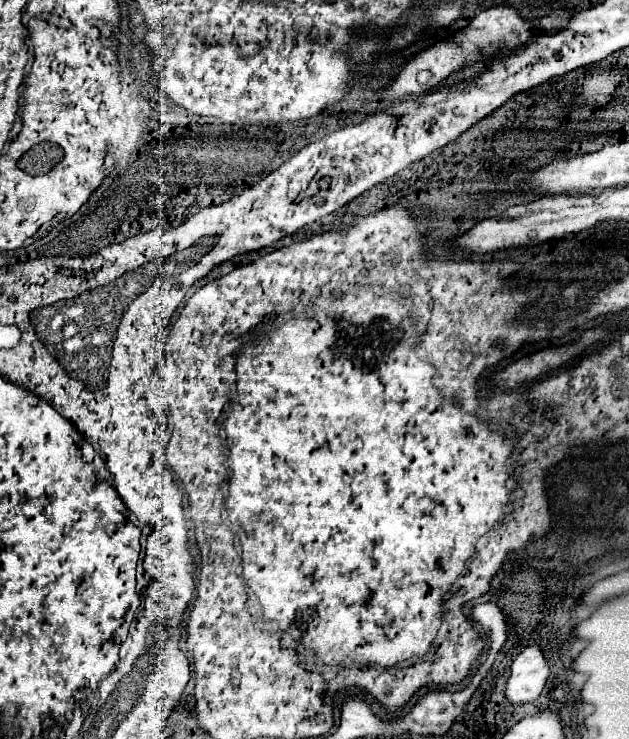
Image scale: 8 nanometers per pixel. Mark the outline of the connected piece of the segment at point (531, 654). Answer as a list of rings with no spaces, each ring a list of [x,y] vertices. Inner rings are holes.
[[[537,644],[527,646],[511,664],[511,676],[505,686],[505,698],[509,704],[535,702],[547,682],[549,666]]]

